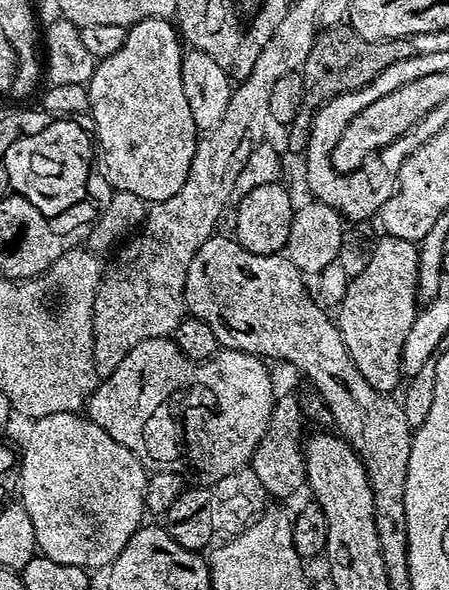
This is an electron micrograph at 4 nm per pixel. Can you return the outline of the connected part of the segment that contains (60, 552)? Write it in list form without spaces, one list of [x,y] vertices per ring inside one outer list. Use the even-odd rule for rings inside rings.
[[[79,413],[37,418],[31,426],[24,458],[22,454],[18,462],[18,498],[34,523],[37,551],[58,564],[70,564],[89,572],[95,572],[99,566],[111,566],[145,521],[149,471],[130,448],[122,448],[96,422]]]

